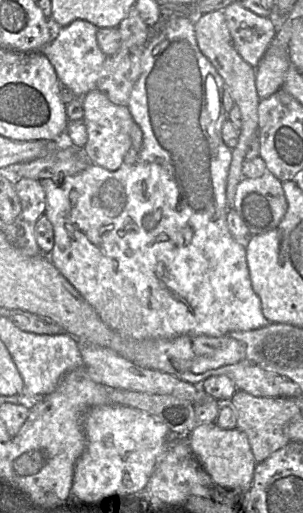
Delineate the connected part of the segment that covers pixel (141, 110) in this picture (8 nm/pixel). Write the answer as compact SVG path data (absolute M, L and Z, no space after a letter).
M176 17L168 19L163 28L152 35L146 45L145 51L141 58L141 74L134 85L128 103L128 109L134 122L139 126L143 133L143 146L139 151L139 157L136 165L122 166L117 171L108 171L97 165L90 165L82 172L73 176L65 177L60 181L37 180L39 181L46 193L46 211L45 216L51 222L54 230L54 247L49 254L49 258L58 271L70 282L70 284L80 293L80 295L95 309L102 321L108 325L111 329L133 339L145 340L145 339L167 339L174 338L181 335L210 335L221 336L232 331L250 331L268 326L270 322L262 311L262 304L259 296L253 289L249 269L246 259L246 248L235 241L229 232L227 225L227 215L229 212L228 201L226 197L226 186L229 168L232 161L232 149L228 148L222 138L222 128L226 120L229 120L229 114L226 113L223 105L223 94L226 90L225 83L221 76L218 74L215 67L200 51L194 29L195 20L191 20L187 17Z

